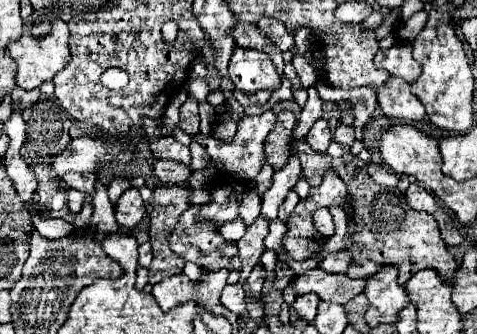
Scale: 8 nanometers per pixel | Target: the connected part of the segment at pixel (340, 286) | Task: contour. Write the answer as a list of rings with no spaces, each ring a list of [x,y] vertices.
[[[312,269],[292,281],[298,295],[316,293],[322,301],[346,305],[352,297],[364,291],[366,279],[350,279],[344,273],[326,273],[324,269]]]

